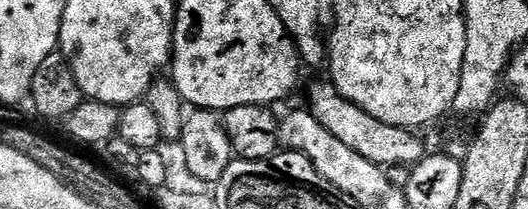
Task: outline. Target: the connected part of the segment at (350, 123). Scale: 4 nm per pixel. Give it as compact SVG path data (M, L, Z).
M329 81L314 83L307 89L306 95L310 98L308 110L312 113L312 117L316 117L316 121L320 121L320 125L324 125L324 129L328 129L328 133L332 133L332 137L337 137L343 145L348 145L348 149L360 153L360 157L364 157L364 161L372 161L383 169L392 166L411 168L426 158L428 148L422 144L422 139L418 136L421 134L415 133L409 127L397 127L388 125L384 121L376 121L376 117L364 113L364 109L360 109L360 105L343 97L334 88L333 83Z

